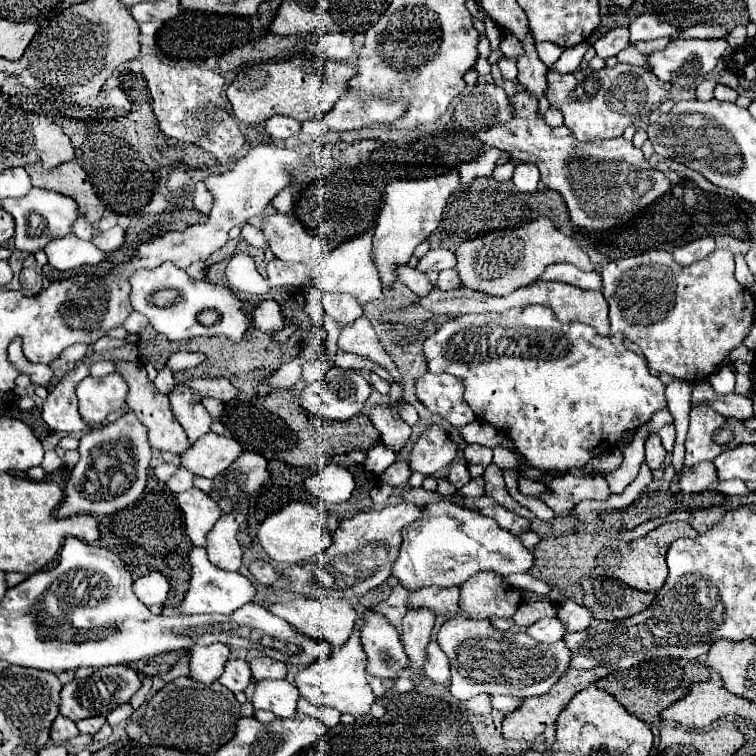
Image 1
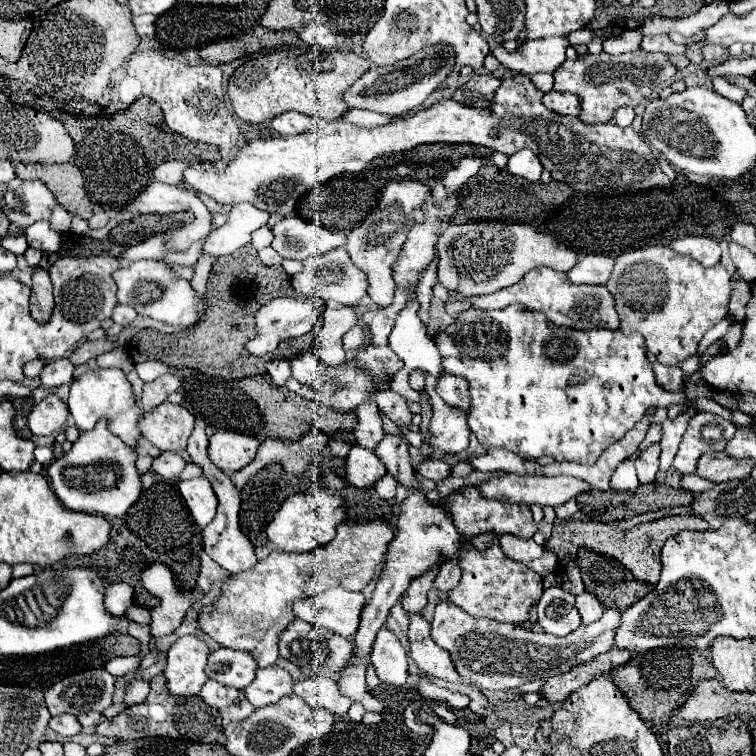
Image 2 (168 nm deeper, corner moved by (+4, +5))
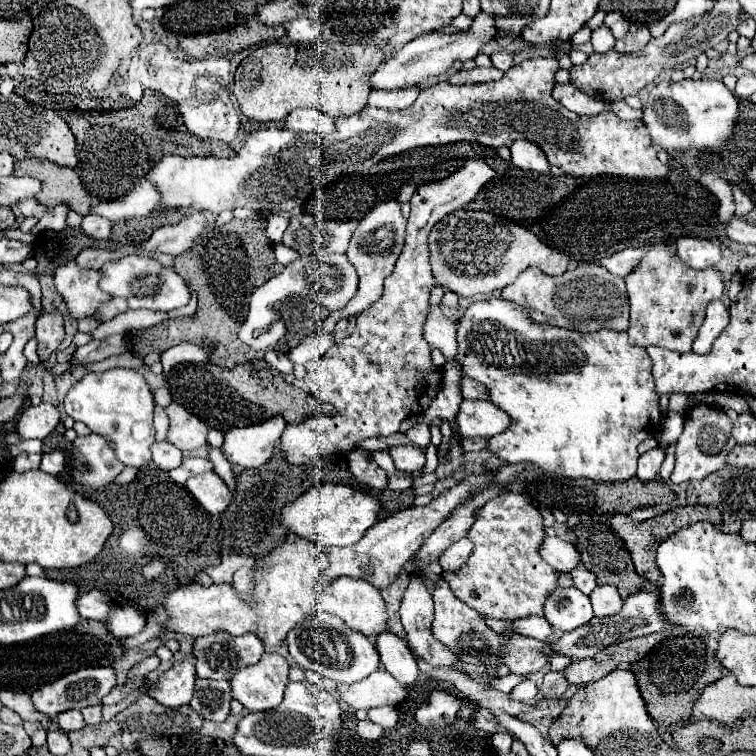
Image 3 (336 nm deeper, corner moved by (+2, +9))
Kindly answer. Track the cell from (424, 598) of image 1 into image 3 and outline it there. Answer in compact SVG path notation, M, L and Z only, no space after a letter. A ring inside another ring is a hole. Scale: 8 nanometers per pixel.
M462 538L458 542L454 542L450 548L444 550L444 554L440 556L440 566L442 570L456 570L460 568L472 554L472 542L468 538Z

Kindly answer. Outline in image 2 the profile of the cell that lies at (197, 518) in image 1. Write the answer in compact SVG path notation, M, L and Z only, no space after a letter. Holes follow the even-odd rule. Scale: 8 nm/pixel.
M194 478L194 480L182 480L178 482L178 490L200 530L204 530L218 508L218 498L212 490L212 484L206 478Z

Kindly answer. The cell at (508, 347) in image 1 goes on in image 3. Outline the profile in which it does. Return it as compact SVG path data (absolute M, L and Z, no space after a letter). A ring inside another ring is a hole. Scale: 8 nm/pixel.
M490 298L490 300L470 304L464 318L458 322L458 354L456 354L456 360L462 364L464 376L470 376L476 382L486 384L490 390L490 400L496 406L504 408L508 414L512 414L514 424L508 430L504 430L502 434L490 438L490 452L498 454L508 464L530 462L530 464L546 470L548 474L558 474L558 476L566 476L566 478L590 478L590 480L600 480L600 482L630 480L636 474L636 460L640 458L640 454L638 454L640 442L650 438L650 436L656 436L656 432L660 430L660 424L662 424L662 412L660 412L660 404L658 404L660 396L656 392L656 384L654 384L654 376L652 376L652 360L646 354L646 348L632 346L628 342L626 332L600 330L600 332L584 334L584 332L576 332L576 330L554 328L548 324L536 324L528 316L528 312L524 312L524 308L520 308L520 304L512 304L510 300L504 300L504 298Z

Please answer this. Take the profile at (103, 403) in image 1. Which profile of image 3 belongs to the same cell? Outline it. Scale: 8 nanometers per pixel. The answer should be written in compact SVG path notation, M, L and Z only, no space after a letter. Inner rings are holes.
M110 368L106 372L84 374L84 378L66 394L64 410L74 420L84 422L92 432L104 436L124 466L142 468L152 460L150 446L156 436L152 426L154 398L148 382L138 370Z

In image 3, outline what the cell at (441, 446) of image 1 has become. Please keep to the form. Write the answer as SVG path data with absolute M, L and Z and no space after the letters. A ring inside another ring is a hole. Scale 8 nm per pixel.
M464 400L456 420L462 438L492 438L512 426L512 418L490 400Z

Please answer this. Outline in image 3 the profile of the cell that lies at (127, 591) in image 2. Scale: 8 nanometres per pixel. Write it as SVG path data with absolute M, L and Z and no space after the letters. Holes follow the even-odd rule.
M90 590L90 592L84 592L78 598L80 600L76 600L76 608L78 608L82 618L104 620L108 616L108 612L112 610L112 600L104 592Z

